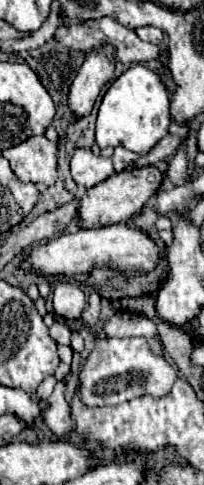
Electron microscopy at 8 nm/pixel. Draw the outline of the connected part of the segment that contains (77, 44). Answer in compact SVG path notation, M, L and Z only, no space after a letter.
M101 18L101 20L93 20L93 22L73 20L71 26L59 26L57 32L55 32L55 38L57 38L59 42L63 42L65 46L75 48L75 50L83 50L83 52L89 52L91 48L103 46L103 44L113 44L113 46L117 48L117 60L119 60L119 62L125 62L125 64L149 62L149 60L159 58L159 46L155 46L155 44L151 44L151 42L143 42L133 30L121 26L121 24L119 24L117 20L113 20L113 18Z

